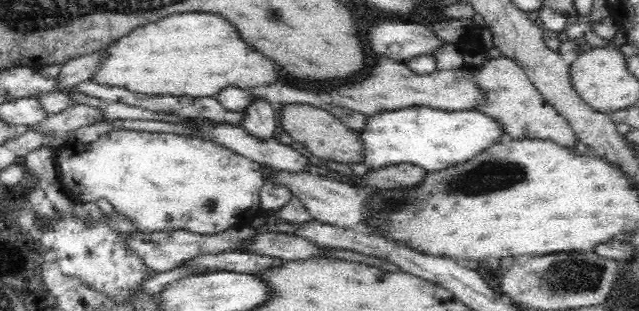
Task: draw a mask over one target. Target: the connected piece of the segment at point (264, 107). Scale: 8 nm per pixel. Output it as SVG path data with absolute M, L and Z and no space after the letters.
M247 89L248 94L252 95L249 105L242 111L241 126L251 134L258 137L262 141L265 139L273 139L273 131L275 129L275 110L271 106L271 102L253 94L251 89Z

